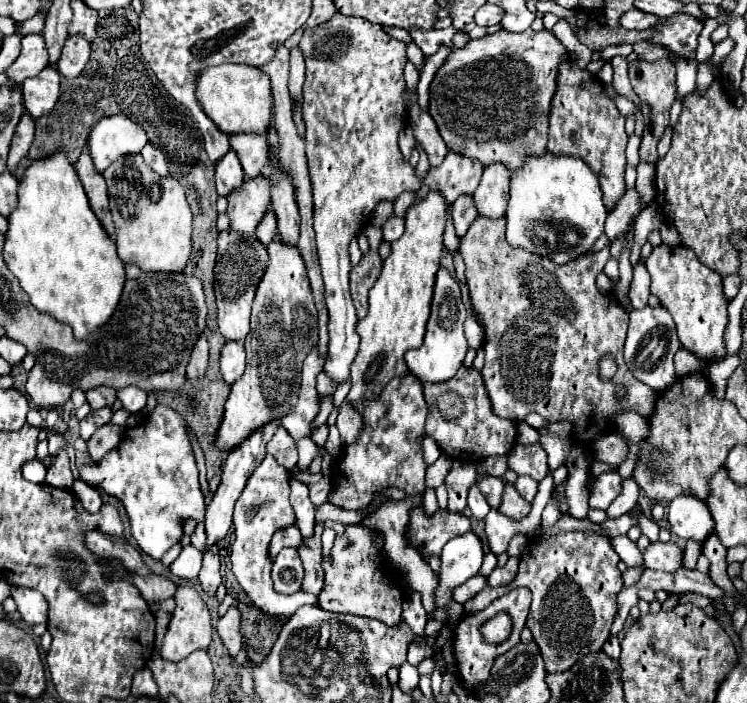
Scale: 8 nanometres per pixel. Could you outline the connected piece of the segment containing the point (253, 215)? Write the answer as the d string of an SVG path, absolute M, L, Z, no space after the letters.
M267 177L245 179L241 189L231 193L227 203L227 217L231 221L231 229L239 231L241 235L251 235L263 219L267 207L271 205Z

